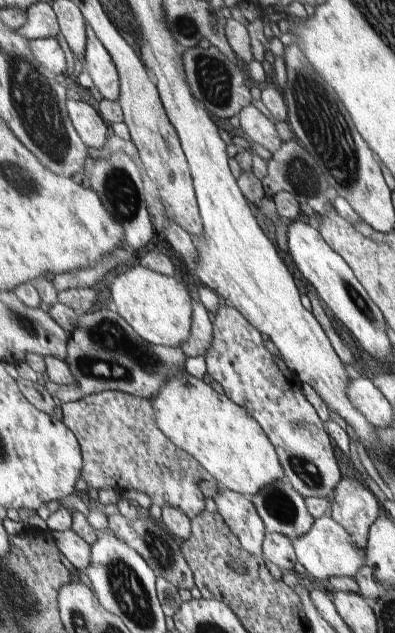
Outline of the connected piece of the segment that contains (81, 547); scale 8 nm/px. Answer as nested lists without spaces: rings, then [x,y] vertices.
[[[72,528],[64,531],[51,531],[54,541],[67,560],[79,571],[88,569],[91,564],[90,544]]]

